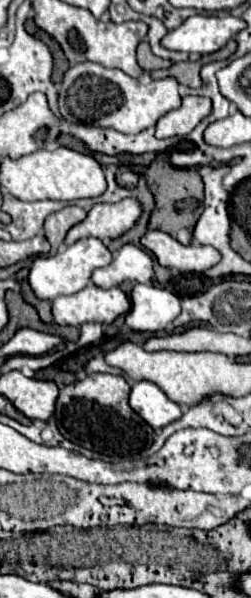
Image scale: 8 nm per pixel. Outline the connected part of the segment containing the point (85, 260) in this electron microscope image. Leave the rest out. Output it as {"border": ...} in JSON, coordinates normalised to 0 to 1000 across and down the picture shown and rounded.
{"border":[[[331,398],[283,411],[243,415],[219,428],[147,431],[116,455],[116,472],[124,472],[124,482],[147,492],[147,498],[219,502],[243,492],[299,492],[323,482],[339,482],[363,468],[371,452],[442,441],[442,435],[450,435],[450,425],[394,398]]]}

